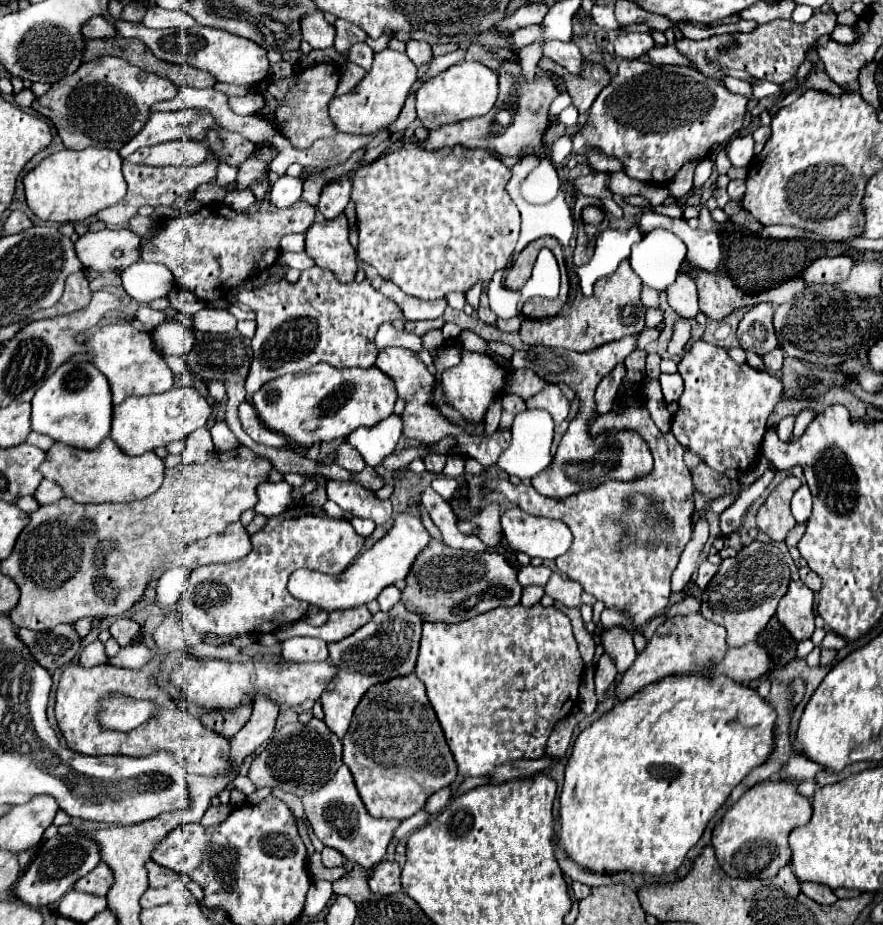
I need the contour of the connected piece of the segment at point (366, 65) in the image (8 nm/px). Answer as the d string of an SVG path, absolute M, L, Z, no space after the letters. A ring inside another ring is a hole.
M356 43L356 45L350 49L348 61L356 63L356 65L360 65L364 71L368 71L368 69L372 67L372 57L374 57L374 53L372 53L372 49L370 49L366 43Z

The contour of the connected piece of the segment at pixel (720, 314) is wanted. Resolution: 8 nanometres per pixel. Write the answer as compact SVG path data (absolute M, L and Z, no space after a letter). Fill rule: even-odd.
M682 267L682 271L686 271L698 287L700 311L714 321L724 319L740 307L756 303L756 299L752 299L752 295L744 295L744 291L740 291L724 271L708 273L688 267Z

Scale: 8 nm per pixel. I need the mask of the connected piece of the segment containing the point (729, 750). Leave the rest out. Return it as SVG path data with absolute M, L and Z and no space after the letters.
M670 675L668 679L662 679L658 683L652 683L638 691L636 695L628 697L626 701L620 701L614 705L612 711L602 715L598 721L594 721L590 727L586 727L578 739L574 741L572 755L566 765L566 779L560 793L560 843L564 851L570 855L574 863L578 863L582 869L592 873L646 873L646 875L664 875L676 871L686 853L698 843L702 837L708 821L714 817L716 809L728 799L730 791L758 765L762 765L768 755L774 749L774 721L776 713L766 705L766 701L760 699L760 695L746 687L730 681L728 677L706 677L706 675Z

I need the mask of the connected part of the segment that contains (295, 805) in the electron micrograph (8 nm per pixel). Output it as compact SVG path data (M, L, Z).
M273 788L271 794L283 800L287 804L296 818L298 832L301 838L304 839L304 843L306 843L308 855L312 855L315 852L315 848L314 845L312 845L312 841L310 841L310 835L308 835L308 827L306 827L306 823L304 823L304 809L301 799L294 794L284 793L284 791L282 791L280 788Z

